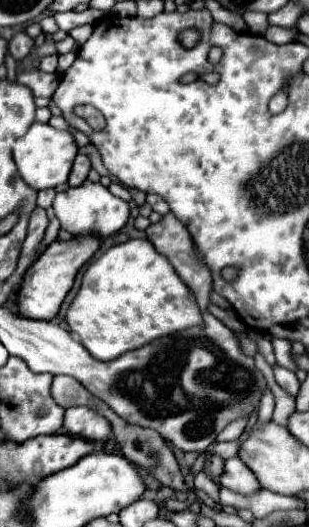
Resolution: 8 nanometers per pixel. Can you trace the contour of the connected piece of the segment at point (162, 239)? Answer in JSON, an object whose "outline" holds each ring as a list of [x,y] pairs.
{"outline":[[[169,212],[169,214],[165,214],[165,216],[161,218],[161,222],[151,224],[145,232],[147,232],[147,238],[153,242],[155,250],[161,252],[161,254],[165,254],[165,256],[169,258],[169,262],[173,264],[173,268],[175,268],[175,272],[179,274],[179,278],[189,286],[189,290],[191,290],[195,302],[199,304],[199,308],[201,308],[201,310],[207,310],[209,292],[211,292],[211,282],[213,282],[213,280],[211,280],[211,272],[209,272],[209,268],[205,266],[205,262],[197,260],[195,250],[193,250],[193,242],[191,242],[191,236],[189,236],[185,224],[181,224],[181,222]]]}

